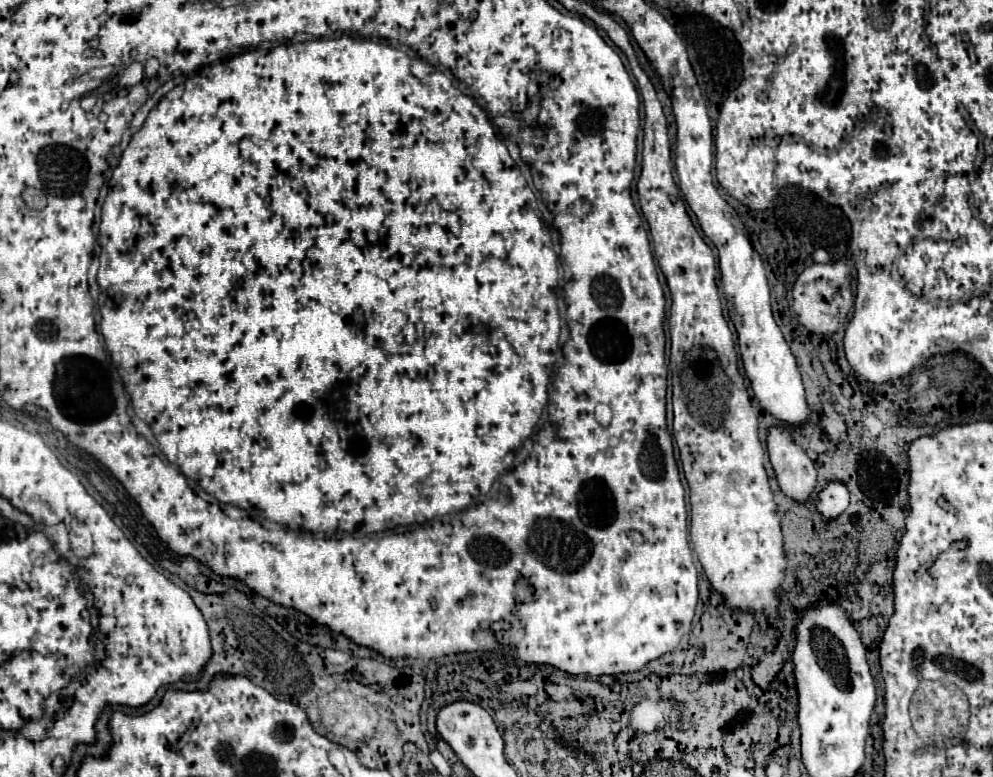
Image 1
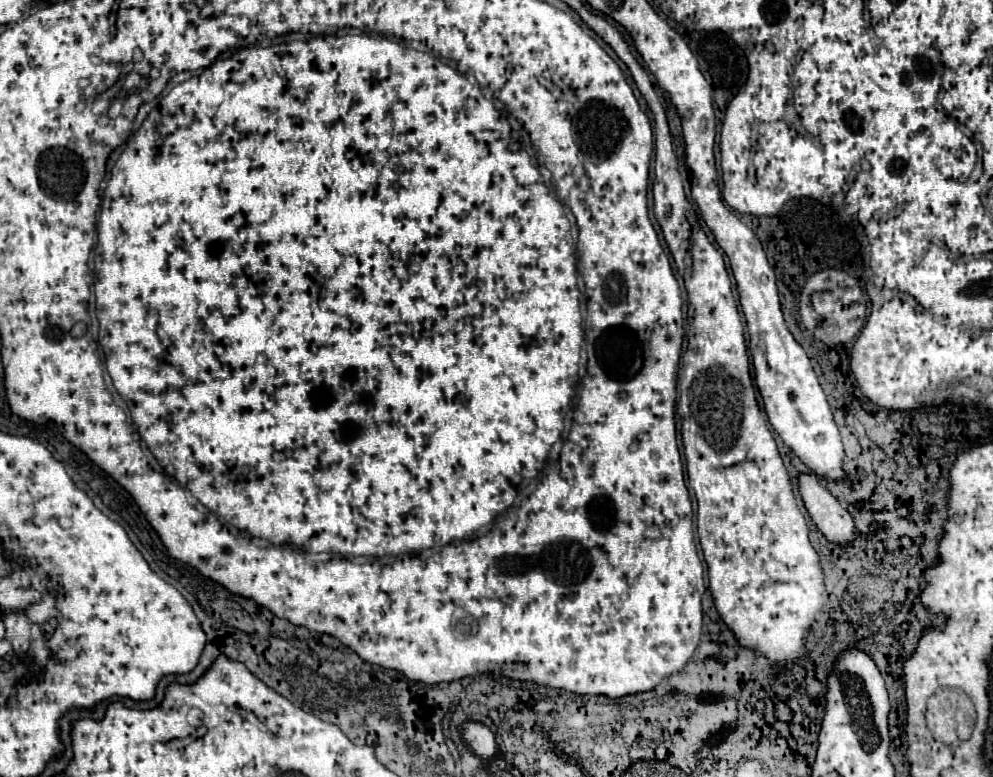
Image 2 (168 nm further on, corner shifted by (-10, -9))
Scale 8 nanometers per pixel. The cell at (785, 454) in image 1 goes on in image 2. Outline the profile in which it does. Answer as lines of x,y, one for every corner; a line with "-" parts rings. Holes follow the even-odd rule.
800,474
800,494
808,514
820,532
834,544
846,546
856,540
854,520
846,508
822,486
814,474

